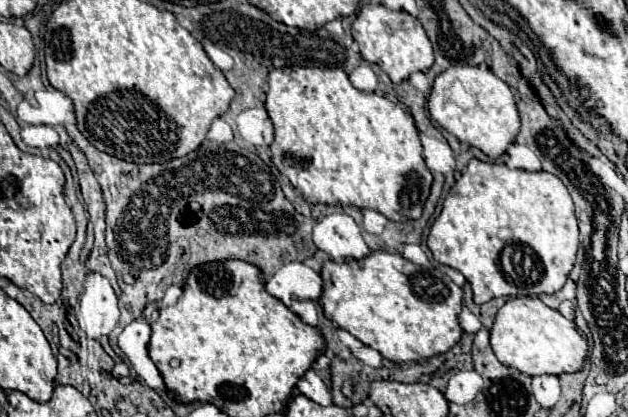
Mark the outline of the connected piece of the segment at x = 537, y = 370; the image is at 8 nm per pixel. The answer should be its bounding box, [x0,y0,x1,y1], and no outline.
[491,296,587,376]

